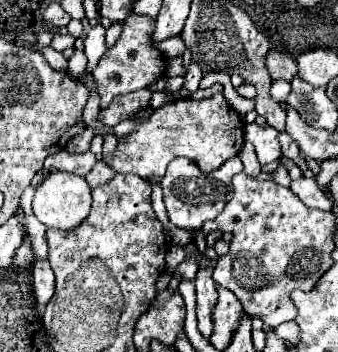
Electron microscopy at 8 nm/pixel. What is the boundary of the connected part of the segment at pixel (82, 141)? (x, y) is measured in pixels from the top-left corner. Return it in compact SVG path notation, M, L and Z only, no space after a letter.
M87 129L87 131L83 131L79 137L73 137L73 139L67 143L65 149L67 149L69 153L85 153L85 151L89 151L91 139L93 139L93 133Z

